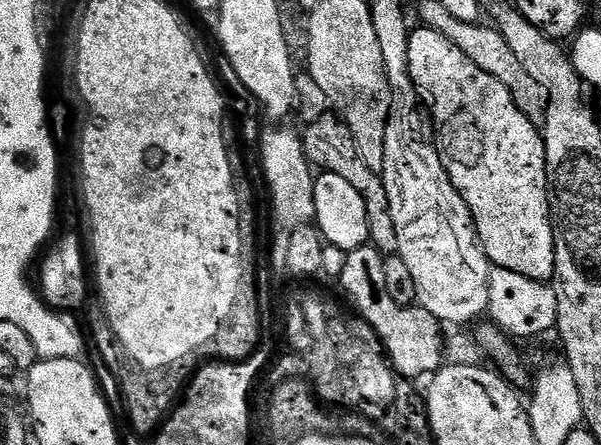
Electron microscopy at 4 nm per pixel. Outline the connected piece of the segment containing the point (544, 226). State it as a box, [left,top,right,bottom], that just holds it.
[408,27,556,282]

